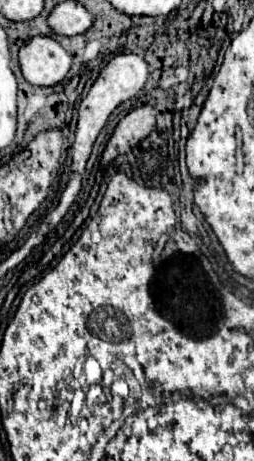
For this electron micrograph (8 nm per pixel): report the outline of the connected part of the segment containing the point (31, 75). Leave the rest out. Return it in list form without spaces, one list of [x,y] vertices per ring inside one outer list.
[[[35,36],[19,48],[19,64],[23,78],[33,86],[55,86],[69,68],[71,56],[59,42],[49,36]]]

